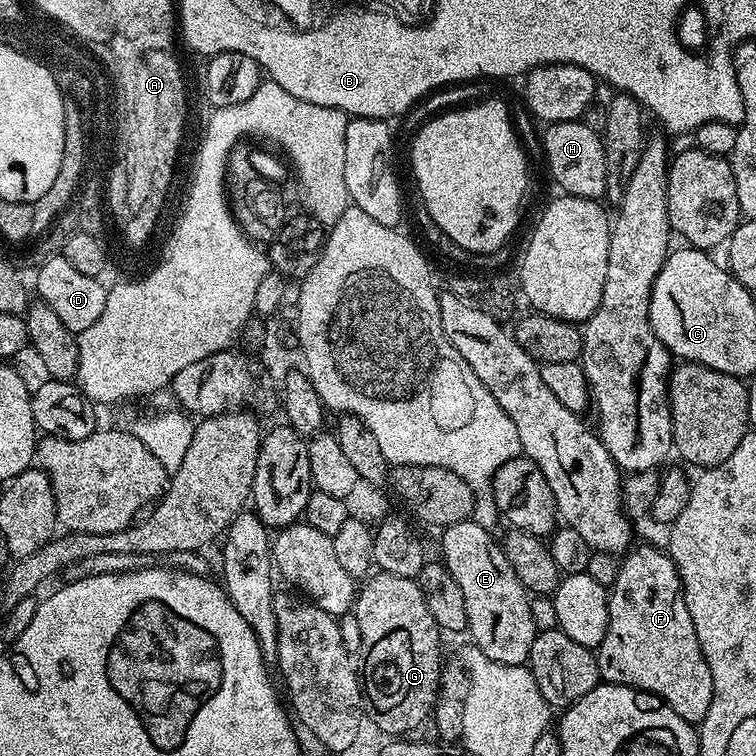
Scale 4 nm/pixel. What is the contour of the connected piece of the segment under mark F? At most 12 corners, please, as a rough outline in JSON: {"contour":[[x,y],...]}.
{"contour":[[636,546],[610,589],[601,681],[689,724],[710,666],[663,547]]}

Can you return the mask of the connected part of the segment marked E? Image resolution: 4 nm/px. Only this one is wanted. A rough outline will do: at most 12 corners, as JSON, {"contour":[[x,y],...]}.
{"contour":[[475,518],[439,533],[467,635],[527,665],[537,630],[503,547]]}

